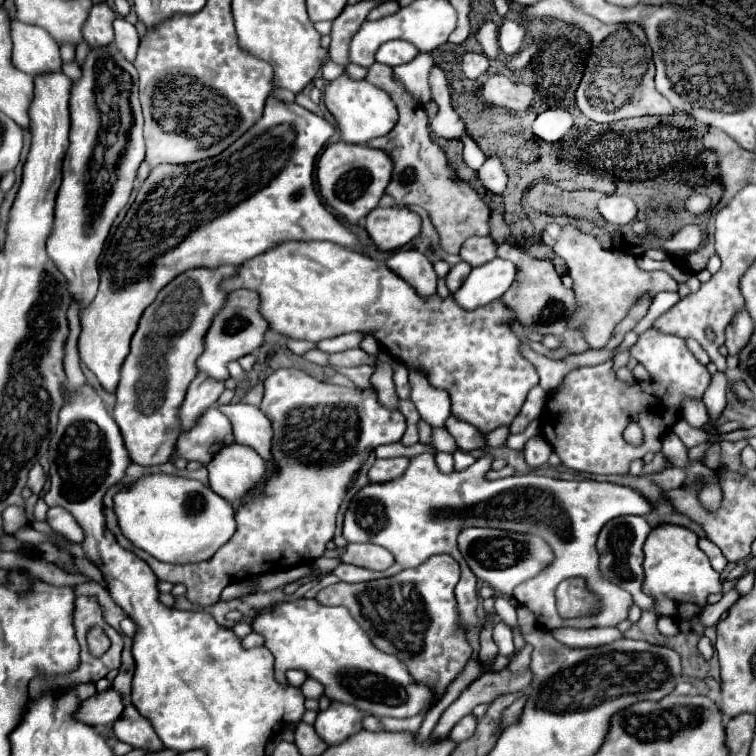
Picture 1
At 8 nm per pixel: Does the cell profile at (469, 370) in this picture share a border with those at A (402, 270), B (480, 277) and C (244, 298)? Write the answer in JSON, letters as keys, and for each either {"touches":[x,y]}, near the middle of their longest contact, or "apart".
{"A":{"touches":[408,283]},"B":{"touches":[472,309]},"C":{"touches":[258,301]}}

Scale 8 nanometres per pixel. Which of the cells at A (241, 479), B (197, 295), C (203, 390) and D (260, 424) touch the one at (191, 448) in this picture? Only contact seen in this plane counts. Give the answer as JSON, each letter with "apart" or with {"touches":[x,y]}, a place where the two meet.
{"A":{"touches":[217,451]},"B":{"touches":[174,445]},"C":{"touches":[198,419]},"D":{"touches":[229,421]}}

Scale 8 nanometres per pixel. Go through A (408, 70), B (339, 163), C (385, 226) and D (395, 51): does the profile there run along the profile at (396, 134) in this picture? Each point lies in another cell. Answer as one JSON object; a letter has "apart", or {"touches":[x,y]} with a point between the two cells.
{"A":{"touches":[404,88]},"B":{"touches":[391,161]},"C":{"touches":[403,206]},"D":{"touches":[383,63]}}

